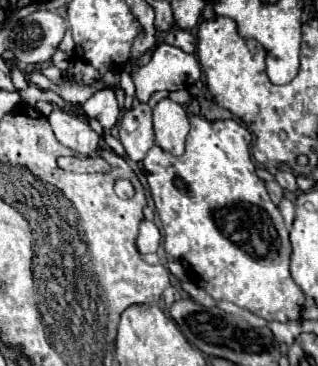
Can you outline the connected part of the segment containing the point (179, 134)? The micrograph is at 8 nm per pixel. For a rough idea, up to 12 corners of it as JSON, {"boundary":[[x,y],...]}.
{"boundary":[[162,99],[154,107],[156,145],[184,153],[190,121],[182,105]]}

